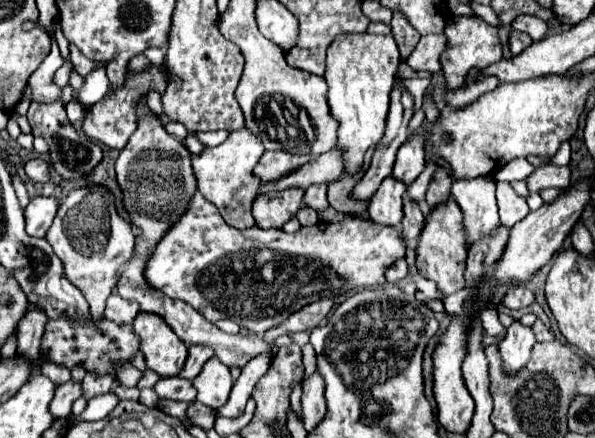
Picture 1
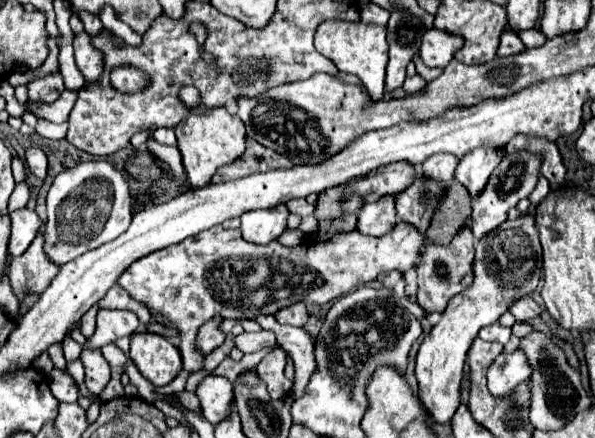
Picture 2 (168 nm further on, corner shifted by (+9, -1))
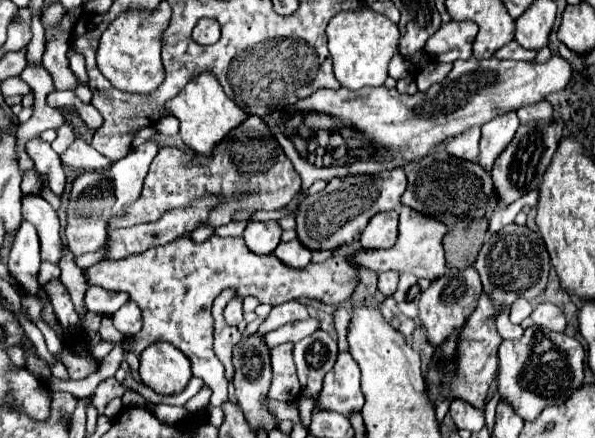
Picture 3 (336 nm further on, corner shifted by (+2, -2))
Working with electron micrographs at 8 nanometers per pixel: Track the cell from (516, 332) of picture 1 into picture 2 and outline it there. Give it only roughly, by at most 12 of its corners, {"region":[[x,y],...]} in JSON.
{"region":[[522,348],[498,354],[488,368],[492,396],[510,394],[532,374]]}

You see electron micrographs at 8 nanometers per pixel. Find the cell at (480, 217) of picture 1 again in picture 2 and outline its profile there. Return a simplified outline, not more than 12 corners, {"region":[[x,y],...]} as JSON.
{"region":[[472,150],[454,176],[474,198],[504,156],[502,150]]}

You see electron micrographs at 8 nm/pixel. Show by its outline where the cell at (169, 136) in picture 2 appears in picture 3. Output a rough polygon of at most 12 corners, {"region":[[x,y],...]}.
{"region":[[165,115],[155,125],[159,133],[177,135],[179,121]]}

